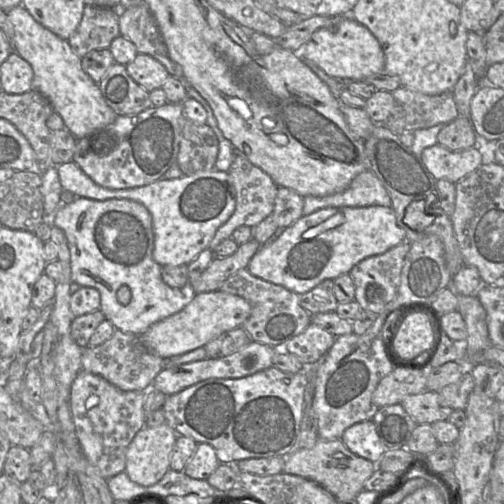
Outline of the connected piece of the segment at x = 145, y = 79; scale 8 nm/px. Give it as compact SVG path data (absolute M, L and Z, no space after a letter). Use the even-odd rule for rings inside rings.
M137 54L135 59L126 65L130 77L147 92L162 89L170 76L165 67L147 54Z

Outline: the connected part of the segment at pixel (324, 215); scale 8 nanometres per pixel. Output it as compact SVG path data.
M391 206L327 207L300 217L273 243L261 244L247 270L258 278L303 294L326 279L349 274L363 259L383 254L405 241L406 232L397 224Z

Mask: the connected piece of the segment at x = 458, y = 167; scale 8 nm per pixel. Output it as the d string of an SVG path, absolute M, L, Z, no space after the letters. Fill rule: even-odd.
M435 144L422 151L421 159L436 180L446 179L455 184L482 165L483 155L475 147L452 151Z

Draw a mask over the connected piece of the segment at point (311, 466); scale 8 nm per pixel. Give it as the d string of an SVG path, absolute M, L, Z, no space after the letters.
M320 439L313 448L295 449L286 457L284 473L309 479L327 491L337 501L349 501L364 490L365 482L375 471L375 464L352 453L341 439Z

